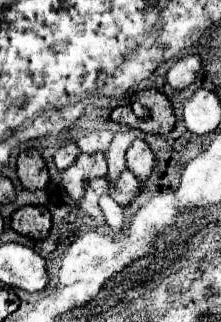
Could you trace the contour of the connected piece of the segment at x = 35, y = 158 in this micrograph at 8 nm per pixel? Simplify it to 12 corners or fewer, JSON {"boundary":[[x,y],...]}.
{"boundary":[[35,148],[19,154],[17,176],[29,190],[43,190],[51,180]]}

